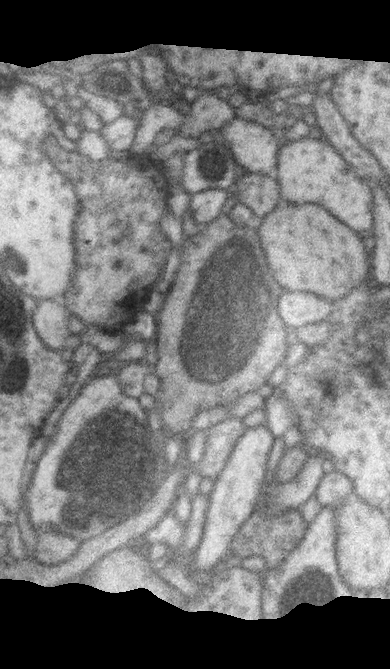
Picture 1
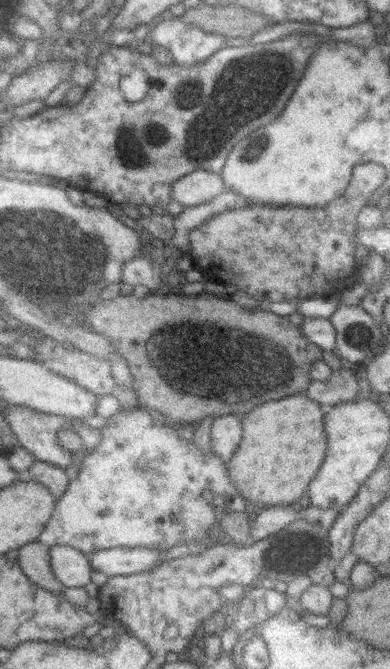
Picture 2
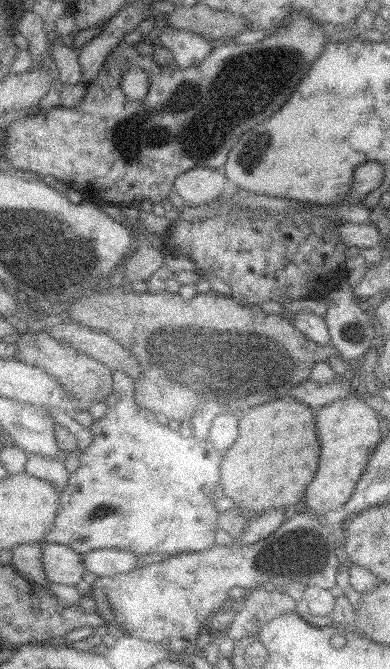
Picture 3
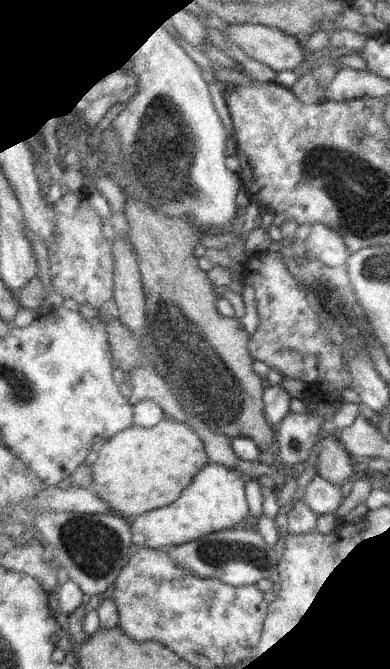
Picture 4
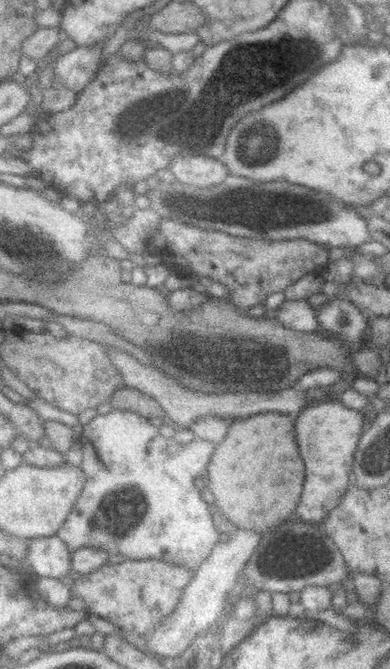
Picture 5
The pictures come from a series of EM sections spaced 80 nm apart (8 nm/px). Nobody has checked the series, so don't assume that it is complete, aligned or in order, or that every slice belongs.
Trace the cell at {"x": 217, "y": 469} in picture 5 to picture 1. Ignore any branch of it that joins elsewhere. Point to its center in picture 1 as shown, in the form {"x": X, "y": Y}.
{"x": 310, "y": 248}

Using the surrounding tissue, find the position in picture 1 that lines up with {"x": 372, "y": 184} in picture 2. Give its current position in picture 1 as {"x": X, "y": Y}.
{"x": 59, "y": 146}

